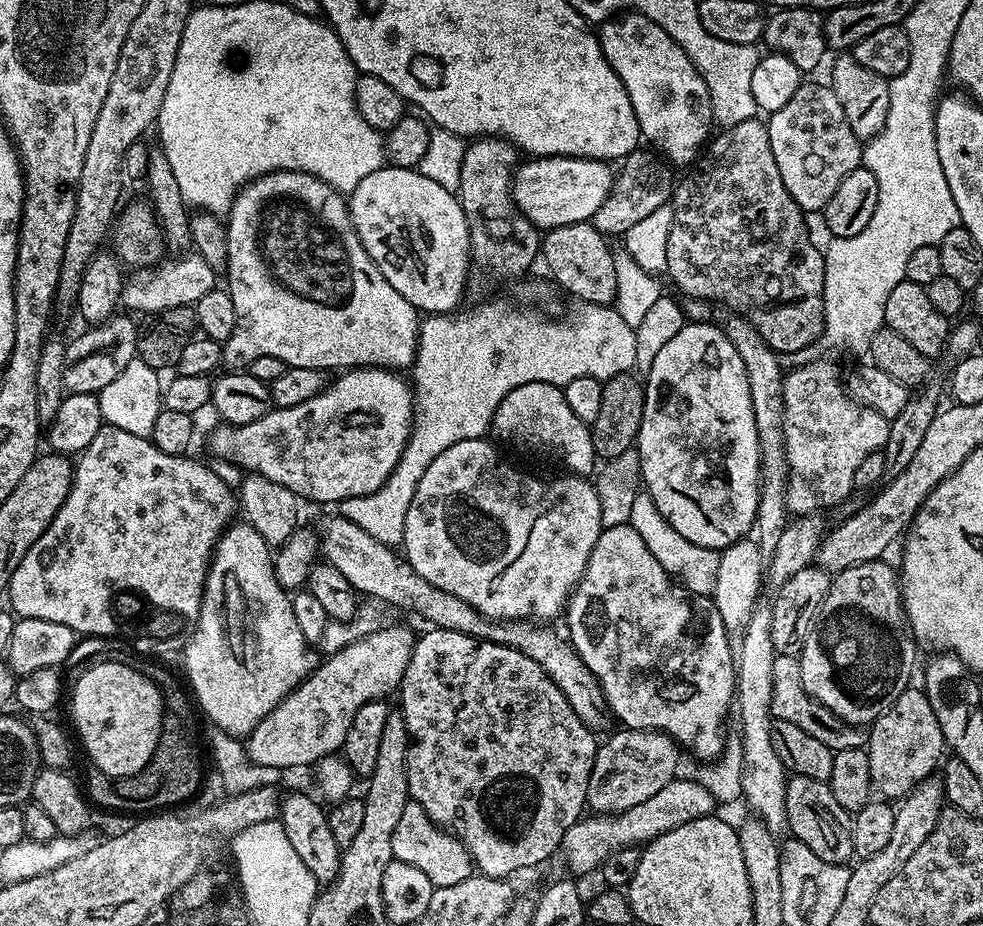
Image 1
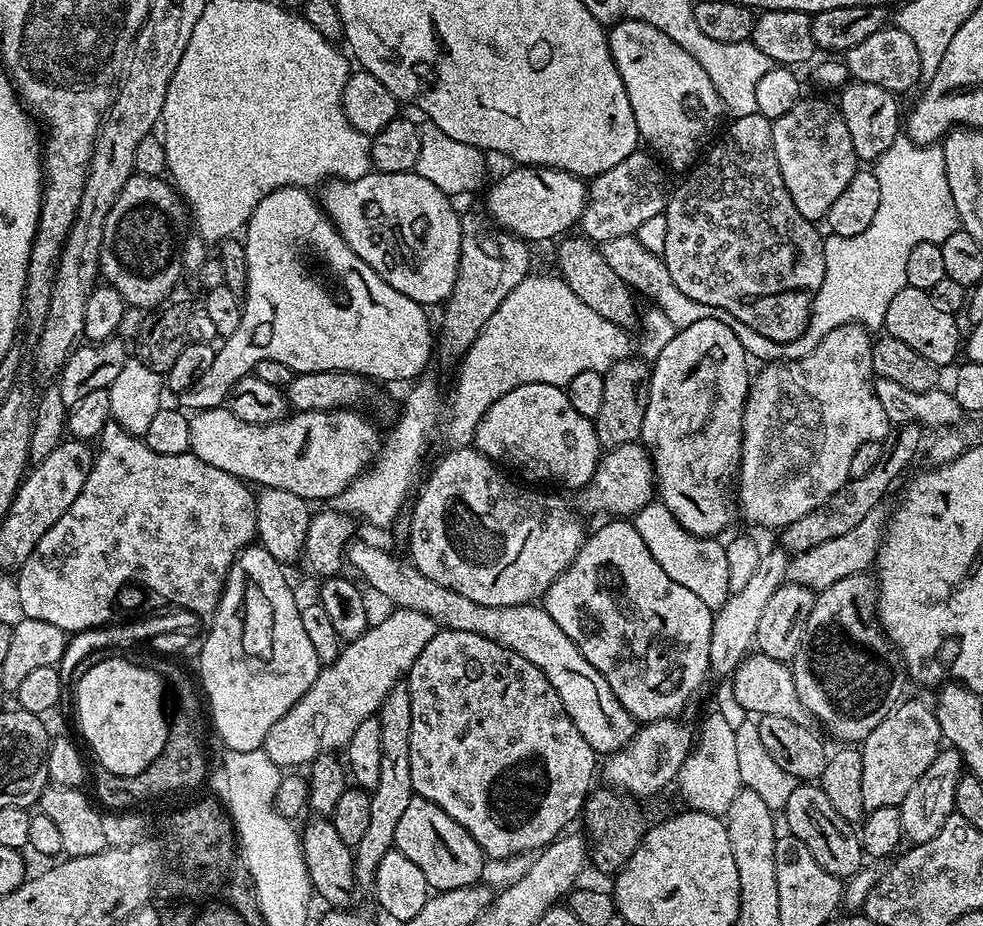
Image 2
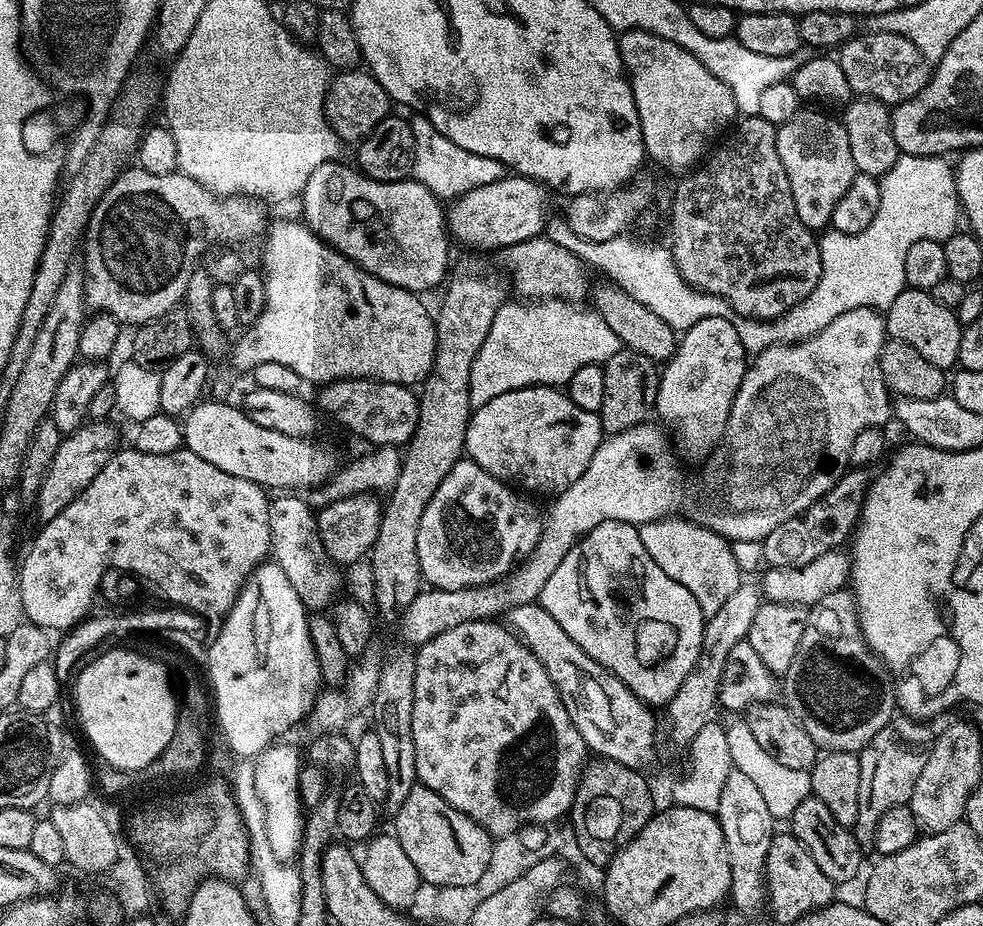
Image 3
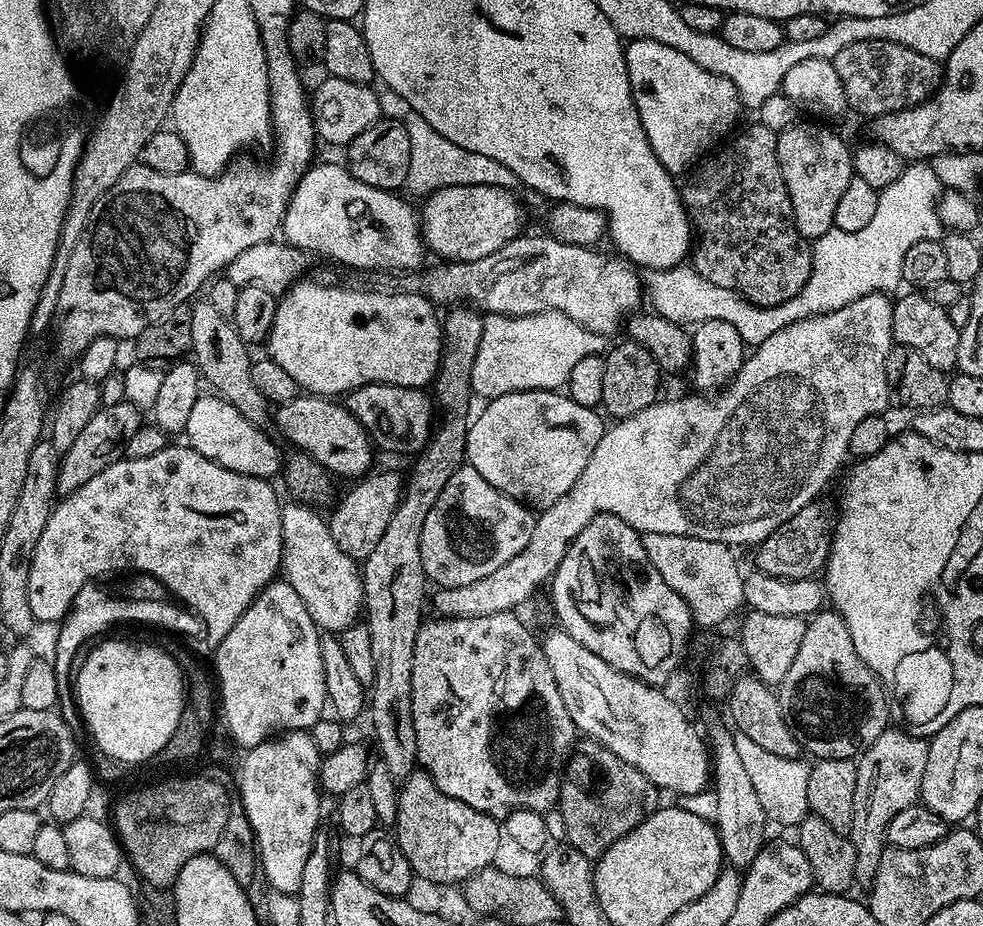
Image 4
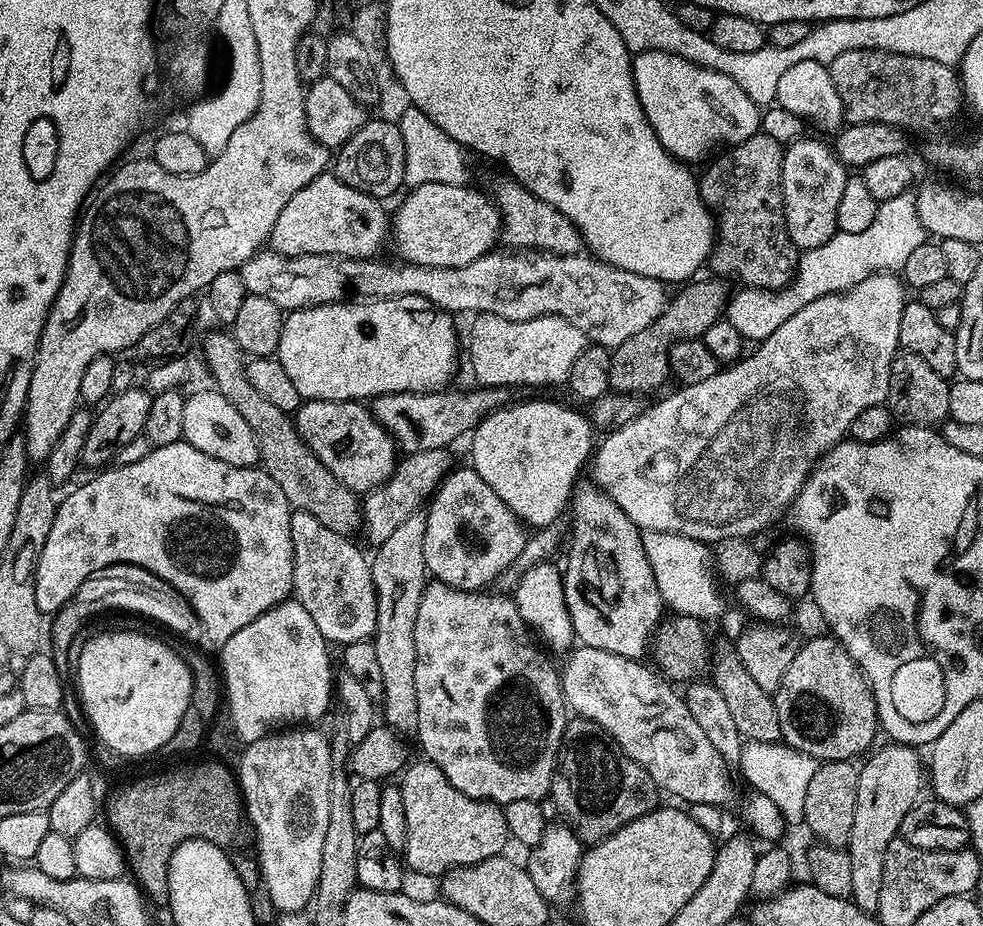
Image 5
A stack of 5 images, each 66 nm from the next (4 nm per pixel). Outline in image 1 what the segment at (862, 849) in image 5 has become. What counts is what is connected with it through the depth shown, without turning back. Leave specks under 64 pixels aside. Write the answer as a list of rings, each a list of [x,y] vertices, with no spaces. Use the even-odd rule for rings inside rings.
[[[909,686],[905,692],[898,694],[892,705],[867,729],[866,751],[870,758],[872,787],[881,797],[903,798],[916,785],[929,779],[935,768],[937,771],[946,745],[942,726],[938,726],[938,718],[934,718],[934,710],[930,710],[928,695],[916,686]]]

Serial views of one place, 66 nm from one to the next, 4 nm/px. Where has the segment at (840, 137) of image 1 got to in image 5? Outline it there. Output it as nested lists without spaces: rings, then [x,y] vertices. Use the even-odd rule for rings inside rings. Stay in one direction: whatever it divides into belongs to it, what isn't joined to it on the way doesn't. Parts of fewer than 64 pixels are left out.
[[[805,134],[794,143],[783,149],[781,192],[784,199],[785,228],[793,244],[799,250],[817,248],[826,242],[838,231],[838,202],[842,199],[842,189],[845,188],[850,172],[840,159],[836,157],[835,151],[828,148],[820,140],[815,140],[811,134]]]

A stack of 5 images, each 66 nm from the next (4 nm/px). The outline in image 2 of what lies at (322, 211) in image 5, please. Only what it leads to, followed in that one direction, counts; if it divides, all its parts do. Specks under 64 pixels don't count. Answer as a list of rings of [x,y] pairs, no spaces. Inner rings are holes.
[[[370,170],[357,180],[329,179],[319,189],[318,199],[325,212],[336,225],[342,238],[382,277],[406,298],[425,306],[443,305],[454,290],[454,278],[458,278],[460,257],[461,213],[452,209],[450,196],[428,182],[414,170],[411,172],[378,172]]]

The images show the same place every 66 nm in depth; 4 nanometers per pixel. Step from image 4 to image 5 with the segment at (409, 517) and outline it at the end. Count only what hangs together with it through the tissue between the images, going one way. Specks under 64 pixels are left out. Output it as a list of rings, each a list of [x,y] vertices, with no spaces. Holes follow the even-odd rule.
[[[419,511],[410,514],[402,526],[396,527],[394,534],[378,545],[376,557],[373,555],[370,560],[378,606],[376,635],[371,642],[382,669],[382,720],[397,734],[415,733],[418,726],[418,690],[414,690],[414,622],[418,622],[418,602],[422,602],[424,585],[430,580],[425,546],[426,515]]]

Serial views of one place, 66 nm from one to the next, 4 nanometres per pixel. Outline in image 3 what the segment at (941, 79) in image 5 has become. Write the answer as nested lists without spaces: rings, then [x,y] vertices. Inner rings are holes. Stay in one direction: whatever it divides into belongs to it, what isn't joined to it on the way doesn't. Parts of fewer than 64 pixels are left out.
[[[865,31],[853,36],[840,45],[838,61],[857,97],[868,96],[889,106],[914,98],[914,94],[928,85],[928,79],[934,71],[933,65],[920,53],[918,46],[910,42],[910,38],[902,38],[902,34],[889,32]]]

